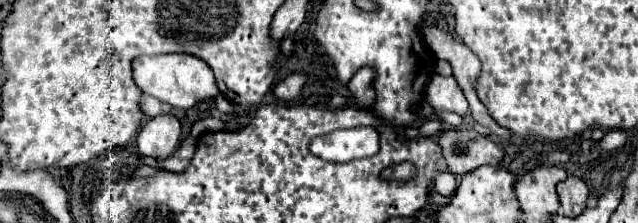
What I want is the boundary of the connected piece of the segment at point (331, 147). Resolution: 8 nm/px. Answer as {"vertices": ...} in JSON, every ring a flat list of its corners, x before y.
{"vertices":[[371,126,336,130,314,138,309,151,325,161,339,163,371,157,379,151,379,133]]}

